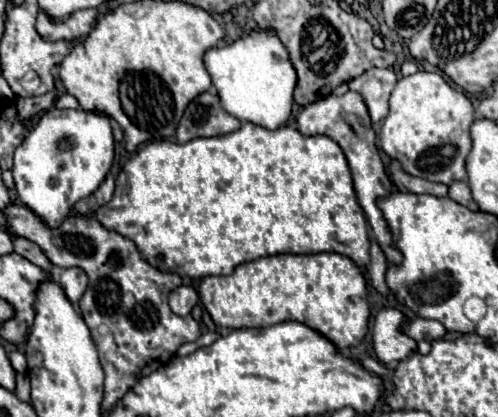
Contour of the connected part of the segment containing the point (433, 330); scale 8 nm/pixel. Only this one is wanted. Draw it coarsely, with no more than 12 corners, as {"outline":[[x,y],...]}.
{"outline":[[412,318],[402,328],[404,334],[420,340],[436,340],[446,328],[436,320]]}

